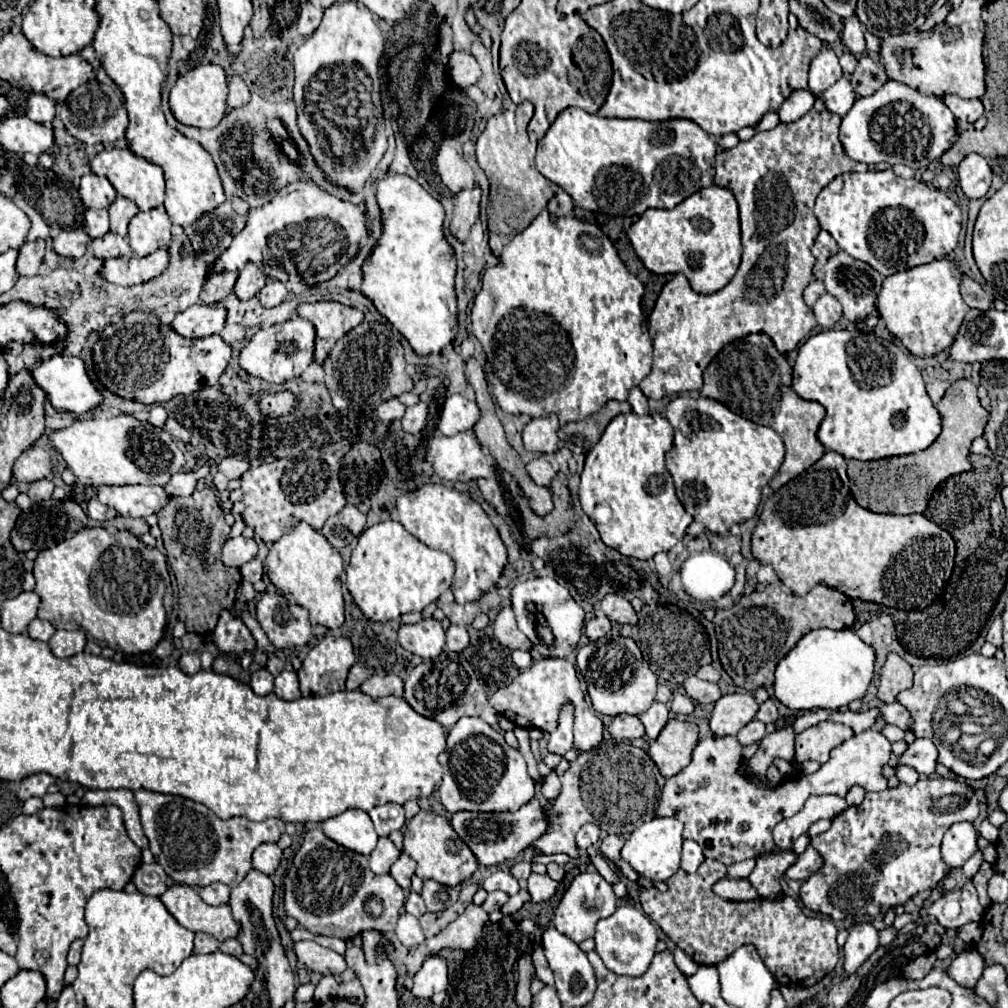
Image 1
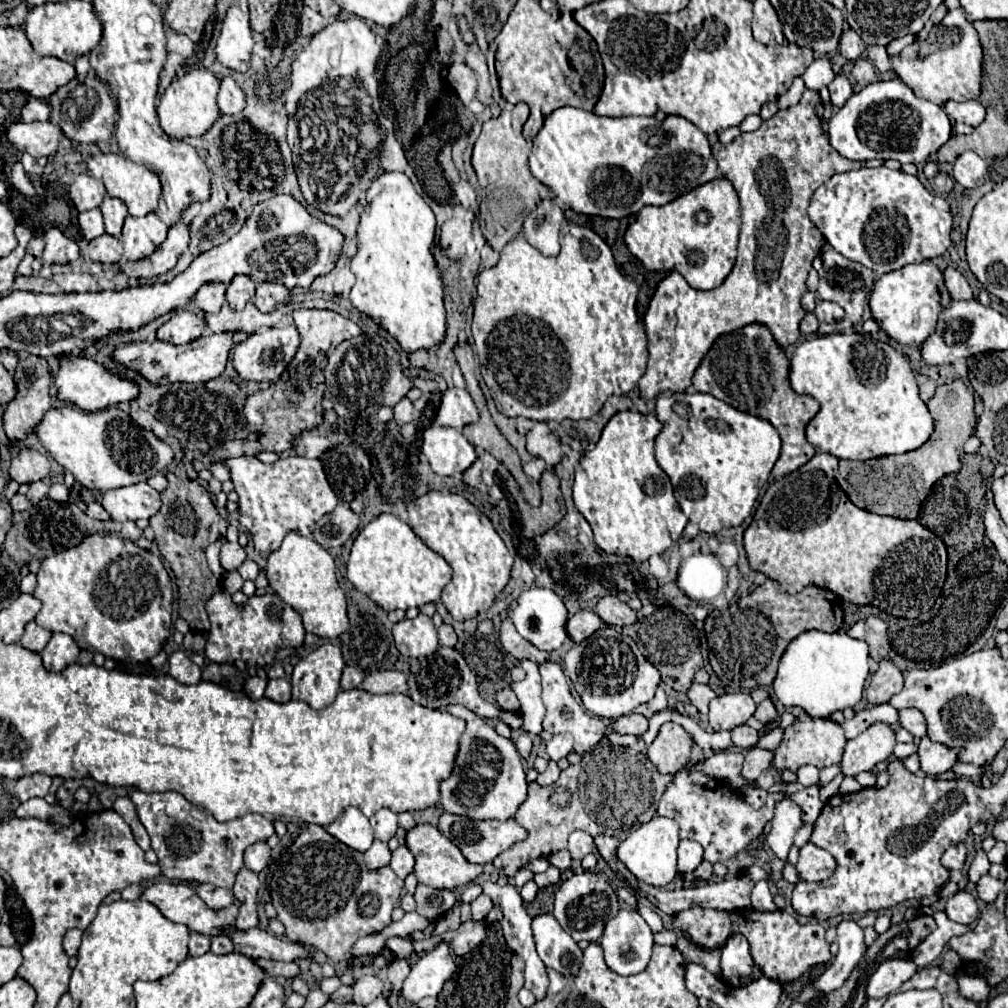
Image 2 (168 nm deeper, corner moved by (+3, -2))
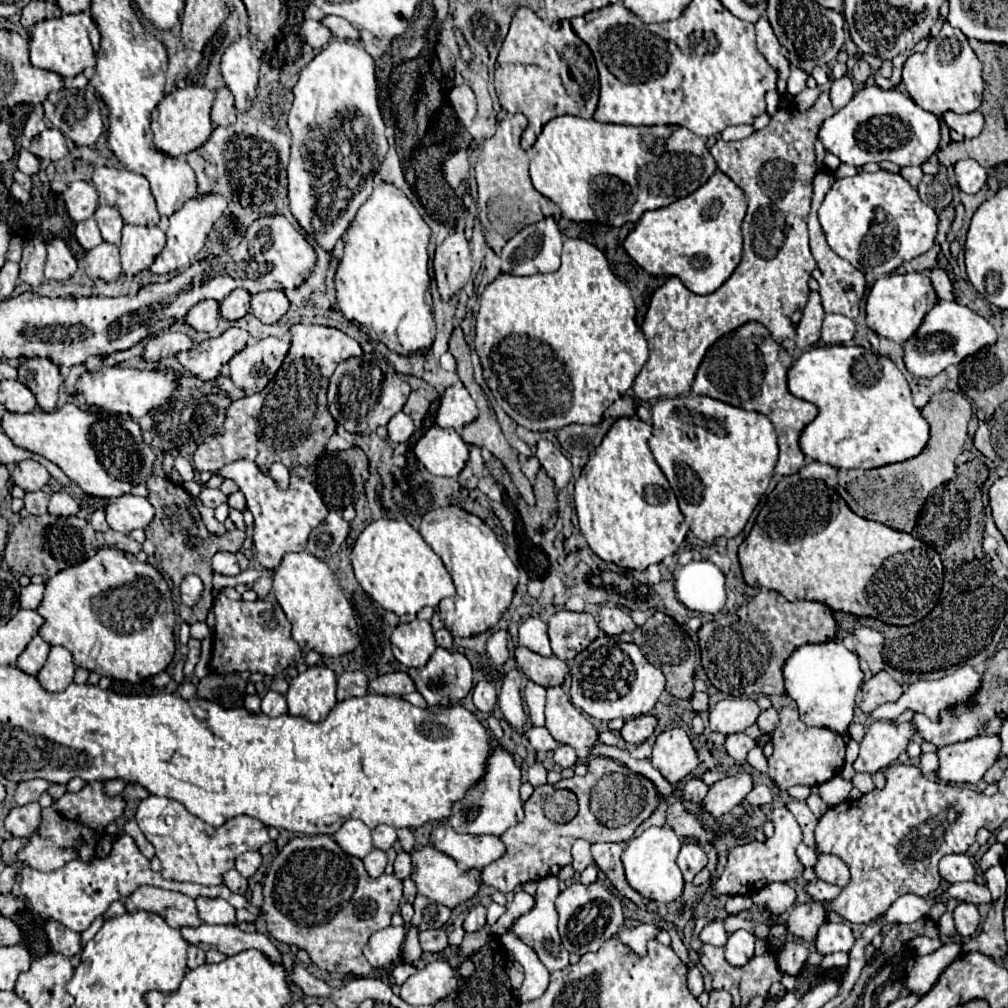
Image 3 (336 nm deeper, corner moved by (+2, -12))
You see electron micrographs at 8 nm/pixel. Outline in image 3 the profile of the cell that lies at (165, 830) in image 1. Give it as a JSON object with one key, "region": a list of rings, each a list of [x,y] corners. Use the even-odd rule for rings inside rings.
{"region":[[[150,795],[144,801],[140,801],[140,807],[136,811],[136,821],[146,839],[154,845],[156,857],[162,863],[162,877],[172,881],[190,881],[198,885],[222,885],[222,873],[234,867],[234,859],[240,853],[246,853],[250,849],[260,849],[264,843],[270,841],[268,829],[262,821],[248,817],[248,815],[236,815],[228,819],[222,827],[212,827],[192,813],[186,811],[186,807],[174,799]]]}

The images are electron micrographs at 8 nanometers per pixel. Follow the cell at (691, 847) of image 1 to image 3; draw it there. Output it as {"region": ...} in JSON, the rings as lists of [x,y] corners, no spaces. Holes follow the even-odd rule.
{"region":[[[684,843],[680,853],[678,853],[678,859],[676,859],[676,865],[680,867],[680,871],[684,873],[684,879],[686,881],[692,881],[692,877],[706,867],[706,853],[700,845],[696,843]]]}

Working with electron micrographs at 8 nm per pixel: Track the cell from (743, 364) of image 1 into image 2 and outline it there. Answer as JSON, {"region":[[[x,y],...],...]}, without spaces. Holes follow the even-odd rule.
{"region":[[[753,323],[739,331],[721,335],[699,369],[693,375],[693,387],[701,393],[709,393],[727,405],[769,421],[781,435],[781,457],[775,463],[771,475],[781,479],[801,465],[805,465],[817,451],[805,437],[805,427],[819,413],[819,403],[809,395],[797,395],[789,385],[789,359],[775,343],[771,331],[765,325]]]}

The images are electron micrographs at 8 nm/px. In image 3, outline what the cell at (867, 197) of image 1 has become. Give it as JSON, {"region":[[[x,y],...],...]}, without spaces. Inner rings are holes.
{"region":[[[882,169],[876,173],[858,171],[854,177],[836,179],[818,209],[818,219],[830,249],[862,273],[872,275],[888,275],[904,261],[926,253],[934,245],[938,225],[938,215],[920,201],[918,191],[900,173]]]}

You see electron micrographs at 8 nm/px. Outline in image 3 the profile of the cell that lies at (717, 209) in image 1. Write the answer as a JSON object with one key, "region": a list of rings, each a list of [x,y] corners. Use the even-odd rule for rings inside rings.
{"region":[[[722,171],[716,173],[700,185],[694,193],[684,199],[670,203],[668,207],[646,211],[636,227],[628,233],[624,241],[626,253],[650,275],[674,275],[678,277],[692,293],[708,295],[714,293],[738,267],[742,259],[742,219],[746,215],[746,197],[744,191]]]}

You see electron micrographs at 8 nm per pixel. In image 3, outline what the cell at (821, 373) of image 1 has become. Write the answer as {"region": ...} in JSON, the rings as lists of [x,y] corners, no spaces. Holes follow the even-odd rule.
{"region":[[[856,345],[812,347],[788,369],[792,395],[818,407],[818,415],[800,435],[806,457],[836,469],[874,469],[916,457],[928,443],[928,423],[912,403],[908,381],[882,355]]]}

